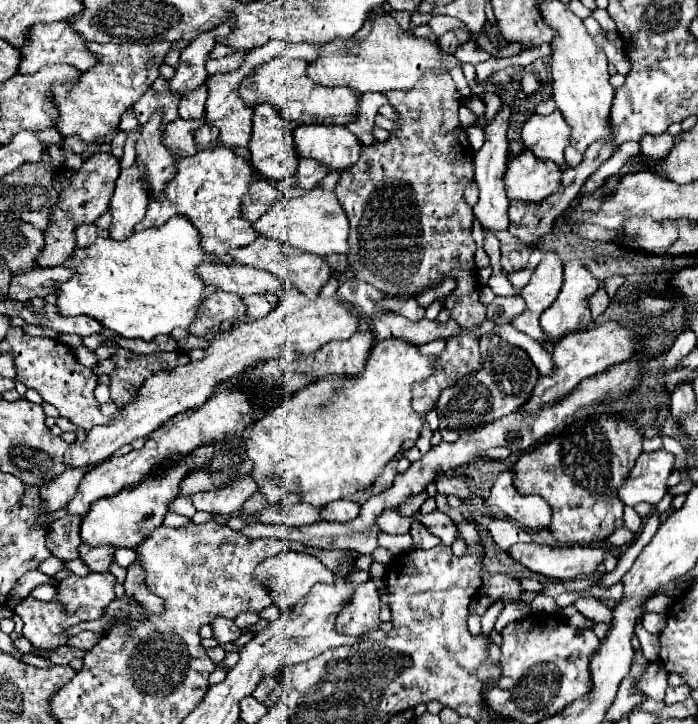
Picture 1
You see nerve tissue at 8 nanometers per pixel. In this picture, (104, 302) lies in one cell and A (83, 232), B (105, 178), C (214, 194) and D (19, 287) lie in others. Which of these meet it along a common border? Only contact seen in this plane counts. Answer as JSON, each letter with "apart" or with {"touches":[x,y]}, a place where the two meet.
{"A":{"touches":[93,243]},"B":{"touches":[70,256]},"C":{"touches":[198,235]},"D":{"touches":[65,279]}}

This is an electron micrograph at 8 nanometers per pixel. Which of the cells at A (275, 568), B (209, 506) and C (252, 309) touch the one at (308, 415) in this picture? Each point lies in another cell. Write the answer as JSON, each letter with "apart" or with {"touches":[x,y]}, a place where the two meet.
{"A":"apart","B":{"touches":[255,482]},"C":"apart"}

